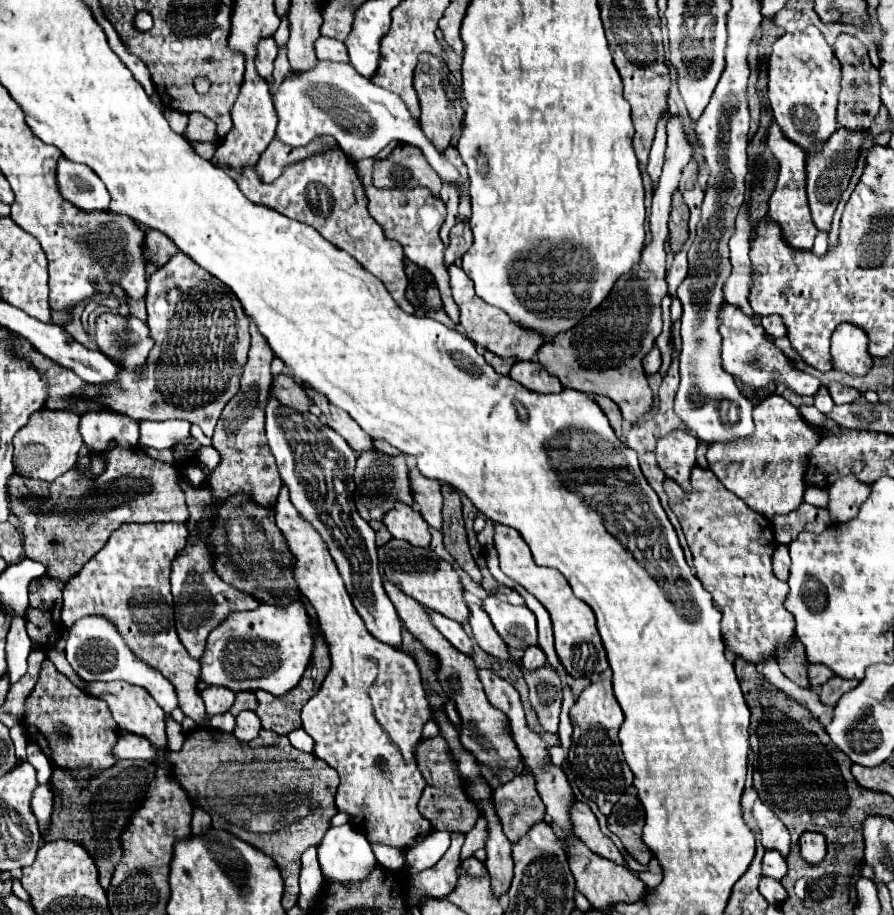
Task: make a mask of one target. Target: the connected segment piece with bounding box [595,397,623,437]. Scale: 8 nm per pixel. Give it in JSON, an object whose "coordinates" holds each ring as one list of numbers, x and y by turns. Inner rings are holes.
{"coordinates":[[595,397,595,401,599,403,599,407,605,411,611,427,615,429,617,437,621,437,621,431,623,431,623,417,621,417,621,411,619,407,609,399,609,397]]}

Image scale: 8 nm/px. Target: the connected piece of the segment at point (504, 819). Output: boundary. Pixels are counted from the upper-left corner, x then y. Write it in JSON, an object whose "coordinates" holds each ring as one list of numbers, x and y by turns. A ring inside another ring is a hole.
{"coordinates":[[521,773,509,783,493,789,493,807,503,825,503,833,517,843,533,823,545,819,545,805,535,789,531,775]]}

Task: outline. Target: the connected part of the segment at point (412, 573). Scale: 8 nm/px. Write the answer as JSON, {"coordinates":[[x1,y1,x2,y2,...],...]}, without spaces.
{"coordinates":[[391,539,387,545,379,547,379,563,381,563,381,569,385,571,385,575,389,577,389,581,395,583,397,587,401,587,405,595,413,597,423,607,437,611,437,613,445,615,447,619,453,619,461,625,469,621,469,607,463,601,461,577,435,551,423,549,423,547,413,547,407,541]]}

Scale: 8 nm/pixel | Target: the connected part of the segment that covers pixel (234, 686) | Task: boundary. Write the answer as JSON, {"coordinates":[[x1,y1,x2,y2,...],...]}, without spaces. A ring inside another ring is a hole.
{"coordinates":[[293,601,285,607,261,603,253,611,235,611,235,615,229,615,229,619,217,625,207,637,205,653,199,659,199,681,227,687,233,693,257,689,275,697,289,693,301,681,315,647,311,623,313,615,301,601]]}

